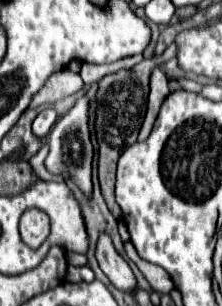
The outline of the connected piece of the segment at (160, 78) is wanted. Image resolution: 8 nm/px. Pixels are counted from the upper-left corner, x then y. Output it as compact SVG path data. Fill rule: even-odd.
M155 69L153 75L151 75L151 93L149 93L149 99L147 99L147 113L145 113L145 121L141 125L139 137L141 137L141 133L145 133L145 139L149 137L151 127L153 127L153 123L157 119L159 107L165 101L167 95L169 95L169 81L167 81L167 77L165 77L165 73L161 69Z

